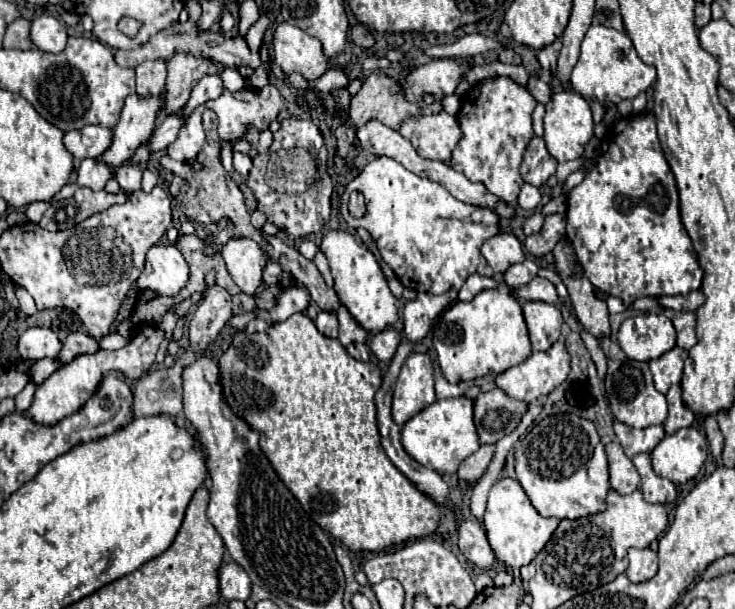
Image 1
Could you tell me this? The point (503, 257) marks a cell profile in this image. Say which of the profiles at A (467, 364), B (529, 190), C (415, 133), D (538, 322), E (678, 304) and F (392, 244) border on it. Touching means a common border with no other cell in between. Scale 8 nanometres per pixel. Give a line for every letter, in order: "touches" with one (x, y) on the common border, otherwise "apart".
A: apart
B: apart
C: apart
D: apart
E: apart
F: touches (482, 254)

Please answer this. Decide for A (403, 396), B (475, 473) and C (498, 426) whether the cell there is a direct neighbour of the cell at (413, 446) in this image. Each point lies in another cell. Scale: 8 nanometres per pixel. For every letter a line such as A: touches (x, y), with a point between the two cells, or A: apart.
A: touches (418, 412)
B: touches (468, 456)
C: touches (474, 422)

